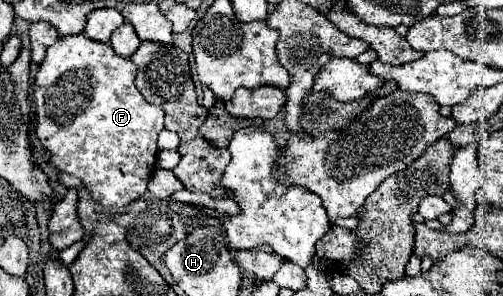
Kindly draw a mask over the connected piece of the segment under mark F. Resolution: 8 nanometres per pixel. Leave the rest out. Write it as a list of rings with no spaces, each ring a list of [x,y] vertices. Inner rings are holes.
[[[78,33],[78,35],[66,35],[60,37],[48,51],[44,61],[40,63],[40,69],[36,73],[36,87],[34,87],[34,113],[36,113],[36,135],[40,137],[42,145],[48,149],[50,153],[50,163],[54,167],[58,167],[64,173],[76,175],[78,179],[82,179],[82,183],[86,185],[86,189],[90,191],[90,195],[100,201],[102,205],[128,205],[132,201],[136,201],[140,195],[146,193],[146,181],[150,177],[150,173],[154,171],[154,155],[156,155],[156,137],[158,133],[164,129],[164,111],[160,107],[154,107],[152,103],[146,103],[146,99],[136,91],[134,87],[134,79],[136,79],[138,69],[134,67],[134,63],[130,63],[130,59],[122,59],[120,55],[114,53],[114,49],[108,43],[102,41],[94,41],[88,39],[86,35]]]

